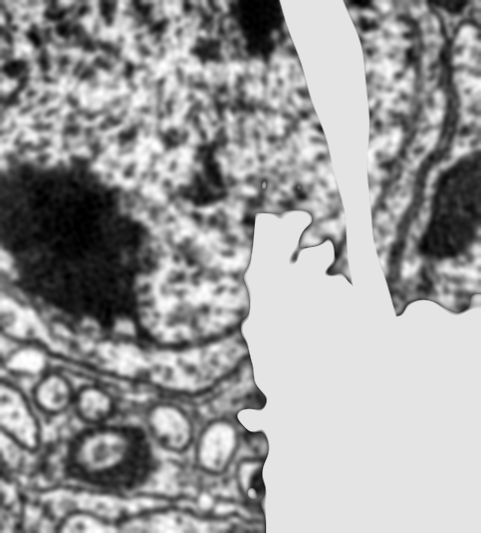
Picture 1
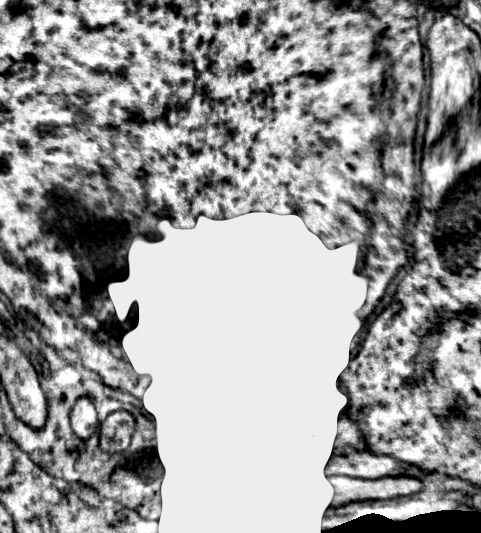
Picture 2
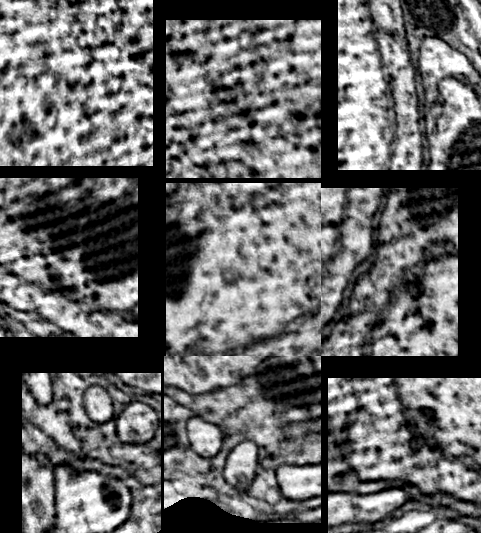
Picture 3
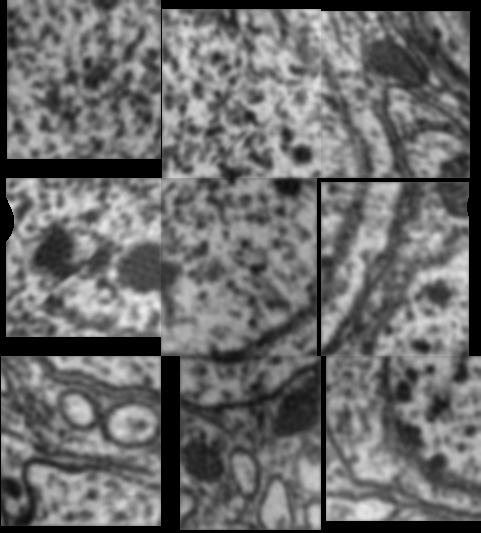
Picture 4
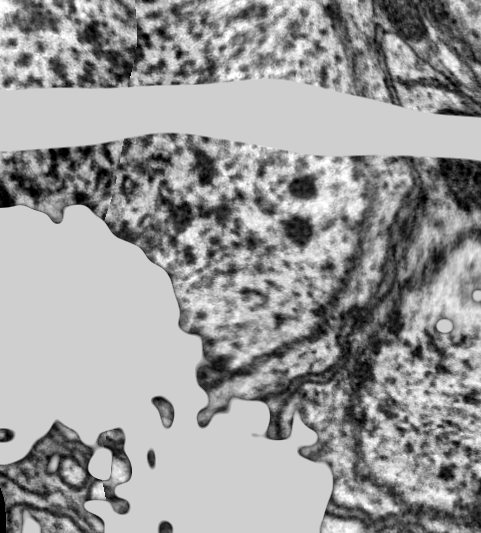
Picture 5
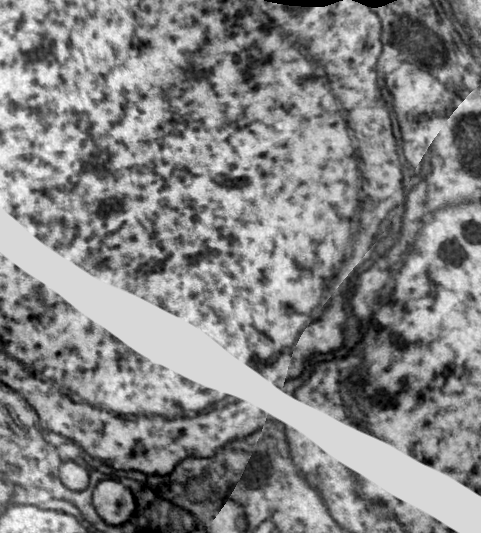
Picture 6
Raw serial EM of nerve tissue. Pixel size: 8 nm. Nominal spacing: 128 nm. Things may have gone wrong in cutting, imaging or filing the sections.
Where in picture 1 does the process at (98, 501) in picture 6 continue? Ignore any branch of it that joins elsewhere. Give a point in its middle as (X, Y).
(93, 403)

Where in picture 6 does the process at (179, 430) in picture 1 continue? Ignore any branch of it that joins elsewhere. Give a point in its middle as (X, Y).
(226, 521)

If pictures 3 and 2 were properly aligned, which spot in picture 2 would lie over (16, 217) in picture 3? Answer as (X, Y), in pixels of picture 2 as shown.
(51, 225)

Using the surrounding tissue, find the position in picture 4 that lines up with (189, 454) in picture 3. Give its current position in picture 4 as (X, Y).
(230, 483)

